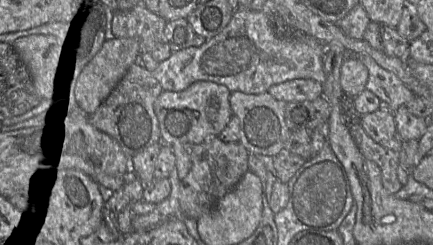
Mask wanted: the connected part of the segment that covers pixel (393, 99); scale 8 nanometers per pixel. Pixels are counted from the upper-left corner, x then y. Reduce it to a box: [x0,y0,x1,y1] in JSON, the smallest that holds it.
[348,53,416,113]

